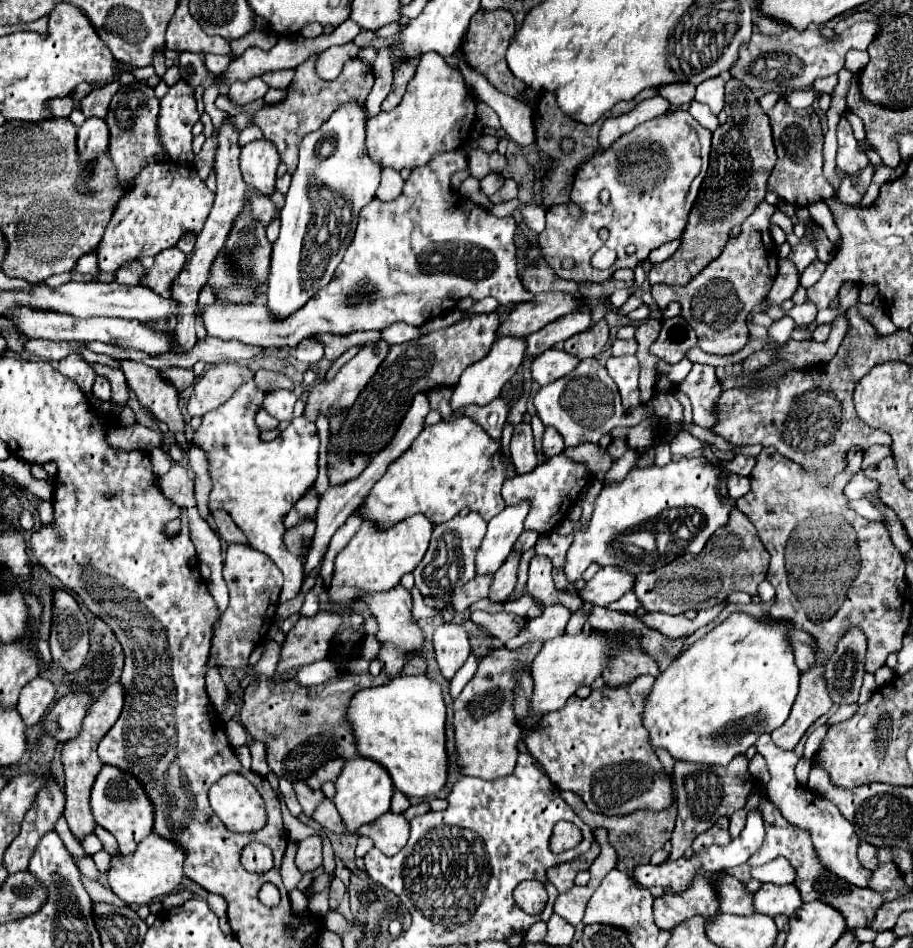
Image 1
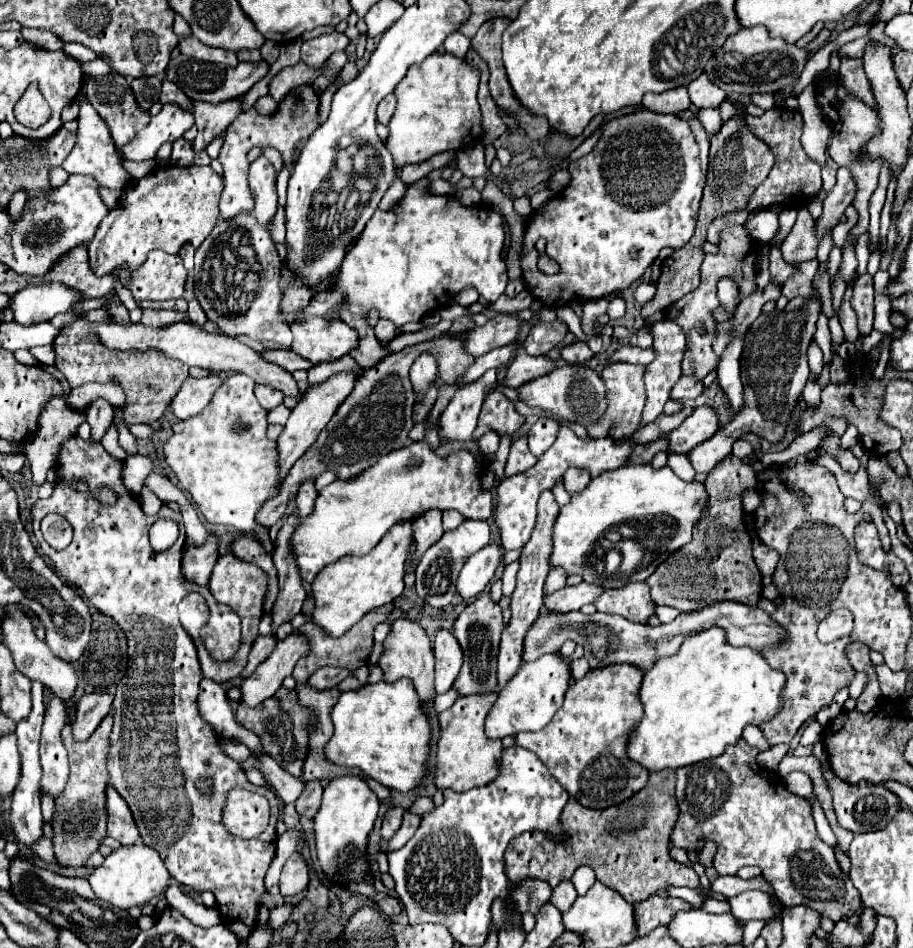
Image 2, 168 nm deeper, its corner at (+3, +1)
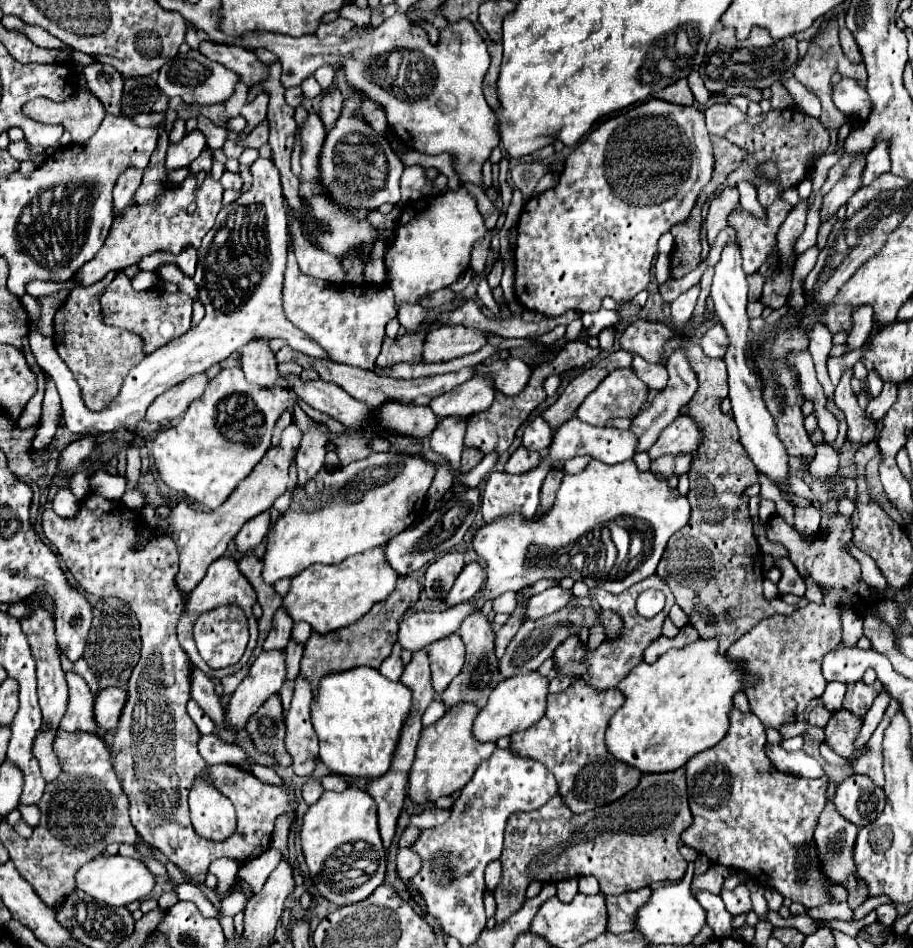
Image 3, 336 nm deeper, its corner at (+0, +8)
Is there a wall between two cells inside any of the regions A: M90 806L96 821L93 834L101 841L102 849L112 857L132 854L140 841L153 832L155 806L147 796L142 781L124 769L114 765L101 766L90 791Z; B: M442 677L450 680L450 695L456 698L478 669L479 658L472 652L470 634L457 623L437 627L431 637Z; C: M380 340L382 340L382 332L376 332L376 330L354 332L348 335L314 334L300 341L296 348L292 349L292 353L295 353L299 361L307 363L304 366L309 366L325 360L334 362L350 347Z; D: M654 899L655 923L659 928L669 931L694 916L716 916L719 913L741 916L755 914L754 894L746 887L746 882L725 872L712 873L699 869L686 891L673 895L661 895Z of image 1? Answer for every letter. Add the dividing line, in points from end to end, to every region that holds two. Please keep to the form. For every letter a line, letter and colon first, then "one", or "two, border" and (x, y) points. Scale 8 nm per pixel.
A: two, border (96, 824), (98, 823), (105, 828), (114, 837), (118, 845), (118, 853)
B: two, border (471, 651), (461, 666), (450, 680)
C: two, border (308, 338), (317, 341), (321, 345), (325, 359)
D: two, border (721, 873), (717, 877), (715, 886), (719, 899), (719, 912)

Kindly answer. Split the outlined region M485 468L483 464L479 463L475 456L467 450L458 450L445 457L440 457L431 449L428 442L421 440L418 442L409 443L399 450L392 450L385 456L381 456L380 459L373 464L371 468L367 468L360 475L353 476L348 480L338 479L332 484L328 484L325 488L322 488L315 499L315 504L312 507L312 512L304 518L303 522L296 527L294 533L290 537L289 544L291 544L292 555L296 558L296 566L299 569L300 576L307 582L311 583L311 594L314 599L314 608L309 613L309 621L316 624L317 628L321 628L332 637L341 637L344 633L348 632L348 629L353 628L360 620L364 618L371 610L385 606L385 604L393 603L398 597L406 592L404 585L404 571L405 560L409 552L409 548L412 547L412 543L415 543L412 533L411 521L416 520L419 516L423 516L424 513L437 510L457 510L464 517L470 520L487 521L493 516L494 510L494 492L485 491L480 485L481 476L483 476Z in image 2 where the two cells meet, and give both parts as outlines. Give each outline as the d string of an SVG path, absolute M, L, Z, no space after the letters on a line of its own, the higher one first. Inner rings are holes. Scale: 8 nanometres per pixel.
M421 440L409 443L399 450L392 450L367 468L360 475L348 480L338 479L322 488L315 499L312 512L296 527L290 537L292 555L300 576L311 583L322 568L335 564L345 556L365 556L372 551L380 539L392 526L399 522L416 520L424 513L437 510L457 510L470 520L487 521L493 516L494 492L485 491L480 485L485 468L475 456L467 450L458 450L445 457L440 457L431 449L428 442Z
M399 522L380 539L365 556L345 556L342 560L322 568L311 582L314 608L309 621L332 637L341 637L371 610L393 603L406 592L404 585L405 560L415 543L412 523Z

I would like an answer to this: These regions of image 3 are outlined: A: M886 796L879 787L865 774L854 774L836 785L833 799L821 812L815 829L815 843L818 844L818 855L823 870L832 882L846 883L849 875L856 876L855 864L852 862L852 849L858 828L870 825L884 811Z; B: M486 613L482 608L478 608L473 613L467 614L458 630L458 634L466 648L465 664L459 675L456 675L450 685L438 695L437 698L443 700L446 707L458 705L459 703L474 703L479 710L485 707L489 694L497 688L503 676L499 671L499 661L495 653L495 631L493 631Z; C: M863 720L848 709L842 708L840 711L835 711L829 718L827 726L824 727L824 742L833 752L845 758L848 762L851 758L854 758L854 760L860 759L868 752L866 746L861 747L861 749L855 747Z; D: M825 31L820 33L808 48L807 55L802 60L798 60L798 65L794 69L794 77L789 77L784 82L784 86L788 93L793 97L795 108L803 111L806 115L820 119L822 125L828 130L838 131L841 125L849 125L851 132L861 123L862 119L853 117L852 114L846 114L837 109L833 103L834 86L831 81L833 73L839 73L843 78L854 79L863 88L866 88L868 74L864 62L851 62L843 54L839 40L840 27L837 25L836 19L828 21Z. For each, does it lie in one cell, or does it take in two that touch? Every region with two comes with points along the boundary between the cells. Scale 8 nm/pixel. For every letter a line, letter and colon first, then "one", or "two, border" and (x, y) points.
A: two, border (831, 800), (836, 810), (858, 827)
B: one
C: one
D: two, border (793, 77), (816, 96), (822, 106), (820, 118)

